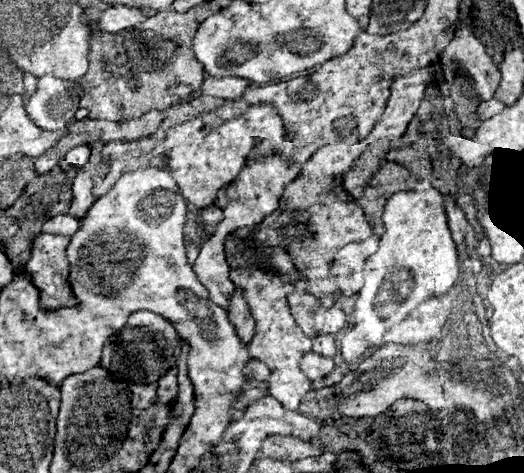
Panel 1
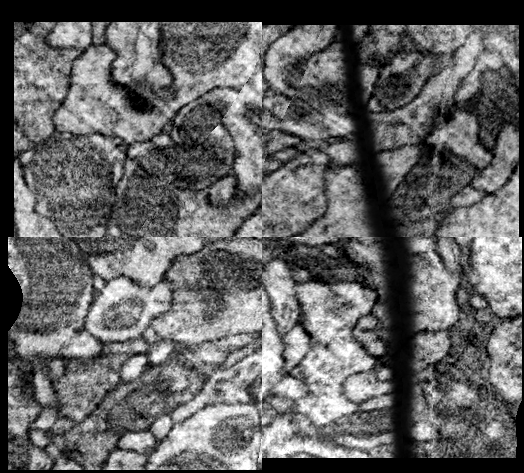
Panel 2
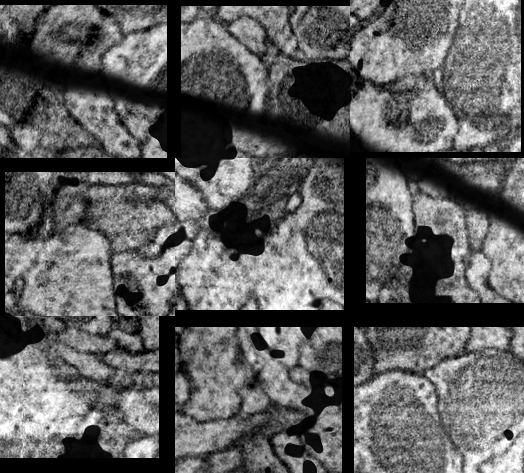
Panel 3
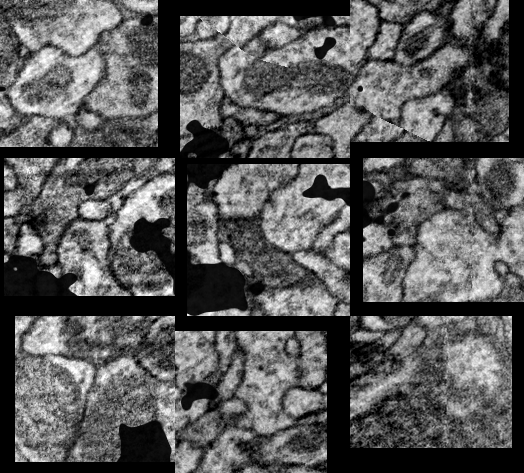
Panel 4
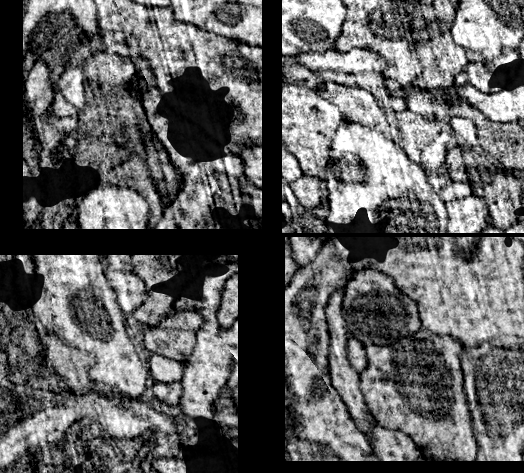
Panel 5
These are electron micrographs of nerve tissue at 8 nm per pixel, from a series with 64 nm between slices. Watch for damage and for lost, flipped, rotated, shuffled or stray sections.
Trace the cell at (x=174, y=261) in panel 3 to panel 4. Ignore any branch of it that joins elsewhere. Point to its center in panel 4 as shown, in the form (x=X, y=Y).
(x=378, y=280)

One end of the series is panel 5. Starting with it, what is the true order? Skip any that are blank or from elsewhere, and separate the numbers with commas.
5, 1, 2, 4, 3

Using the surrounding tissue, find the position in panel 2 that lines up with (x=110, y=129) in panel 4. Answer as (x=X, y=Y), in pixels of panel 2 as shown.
(x=183, y=354)

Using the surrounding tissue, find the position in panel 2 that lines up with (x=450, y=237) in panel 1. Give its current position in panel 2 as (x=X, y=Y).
(x=449, y=281)

